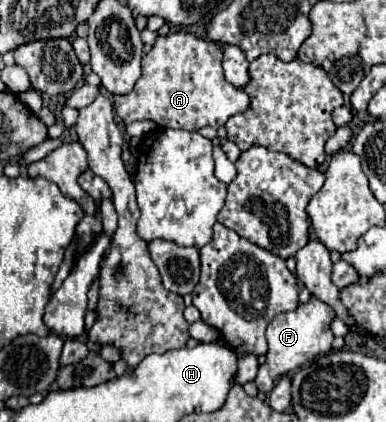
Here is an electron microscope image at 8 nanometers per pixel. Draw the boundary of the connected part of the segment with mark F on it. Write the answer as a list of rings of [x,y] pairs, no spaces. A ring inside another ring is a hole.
[[[312,296],[306,304],[300,304],[296,310],[274,316],[274,320],[266,328],[266,340],[268,340],[266,362],[260,364],[258,376],[254,380],[258,390],[268,394],[280,376],[284,376],[292,370],[298,370],[304,362],[308,362],[316,356],[328,354],[332,350],[332,340],[334,340],[334,334],[330,332],[330,322],[334,320],[334,316],[336,314],[334,314],[332,306],[318,300],[316,296]]]

